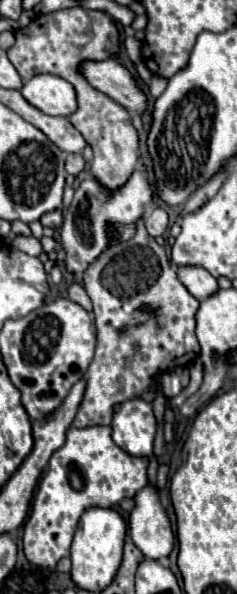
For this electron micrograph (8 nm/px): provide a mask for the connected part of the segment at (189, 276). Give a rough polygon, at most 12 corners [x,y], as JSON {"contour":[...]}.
{"contour":[[179,266],[181,284],[197,298],[211,296],[219,284],[201,266]]}

